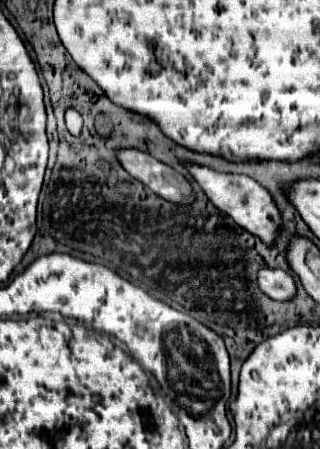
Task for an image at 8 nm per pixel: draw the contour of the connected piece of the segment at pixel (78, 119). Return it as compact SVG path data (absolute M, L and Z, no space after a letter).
M68 108L64 118L66 118L68 132L70 134L80 134L80 130L82 130L82 116L80 116L80 112L76 112L74 108Z

